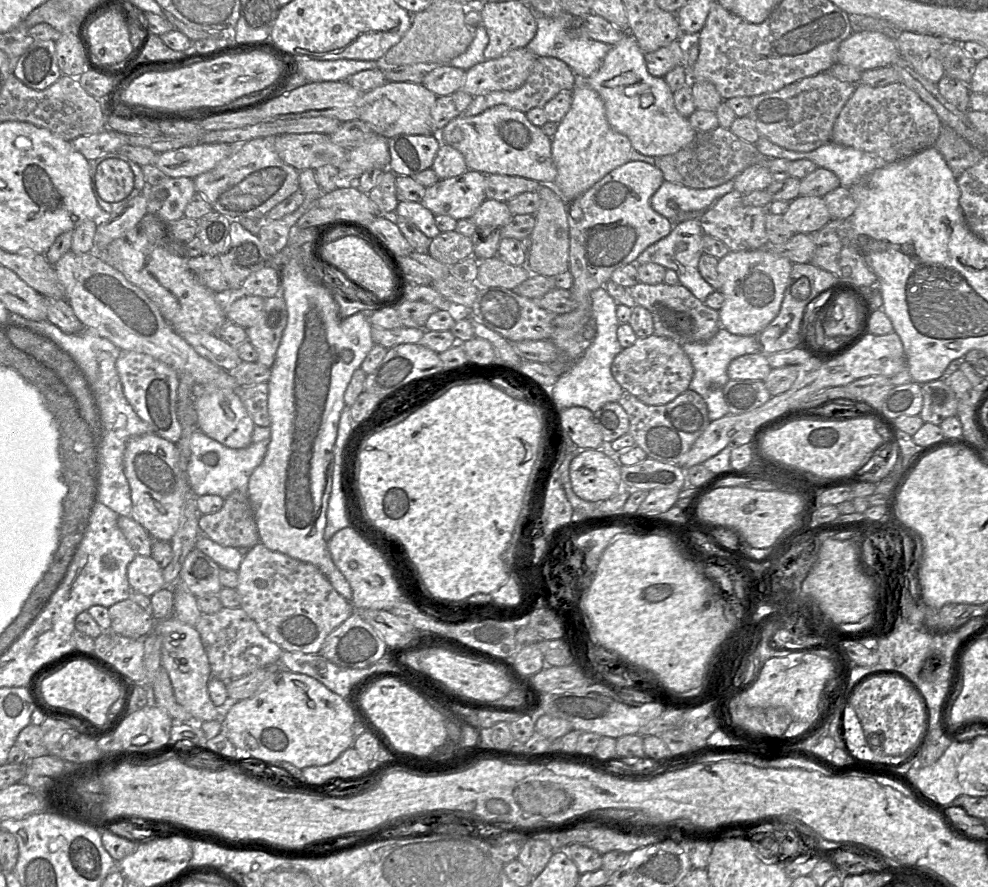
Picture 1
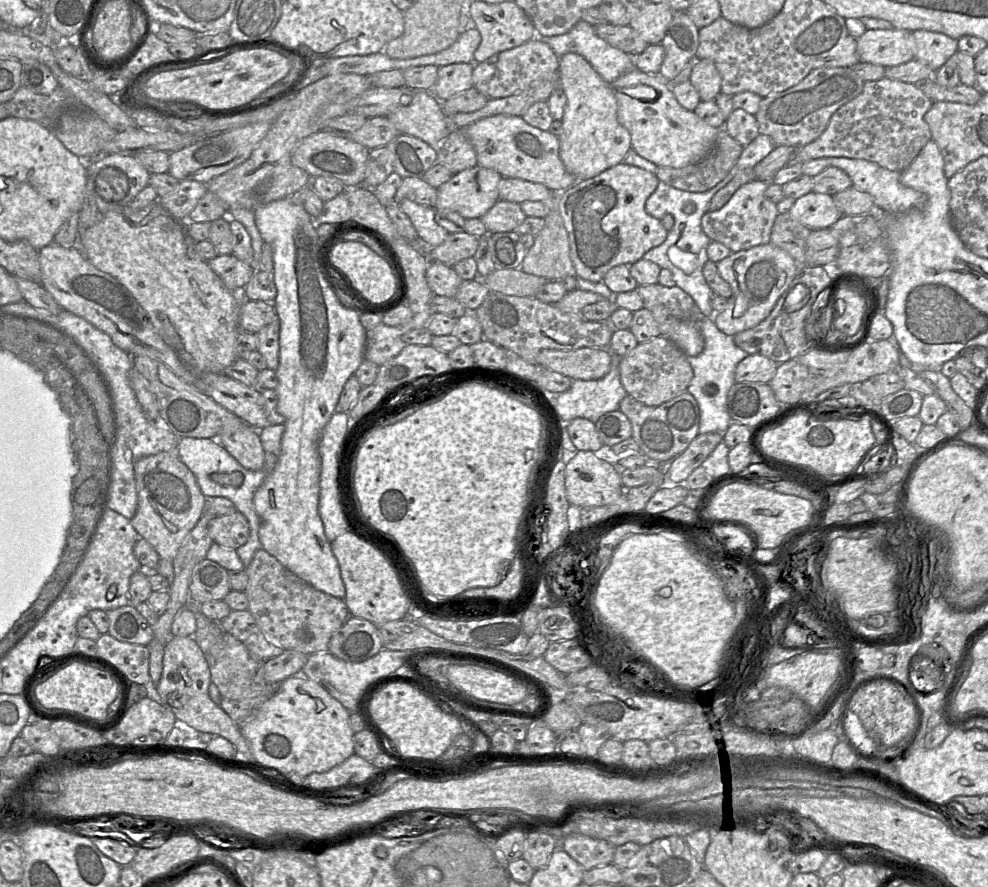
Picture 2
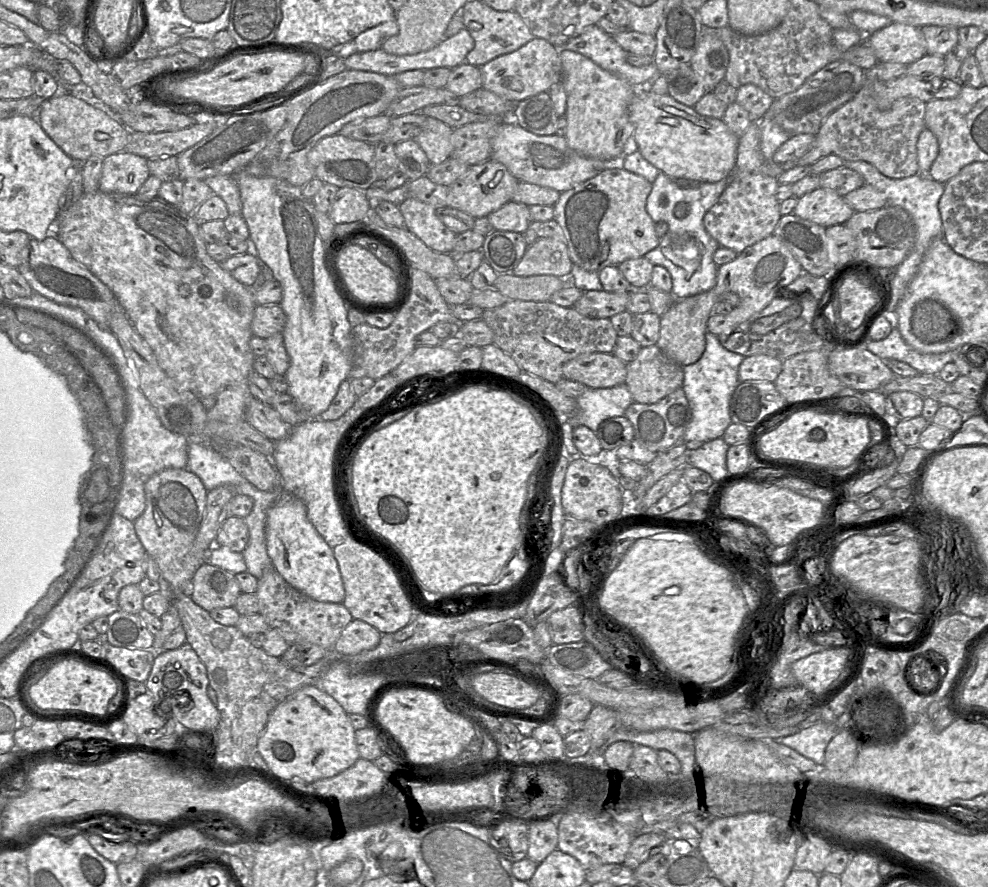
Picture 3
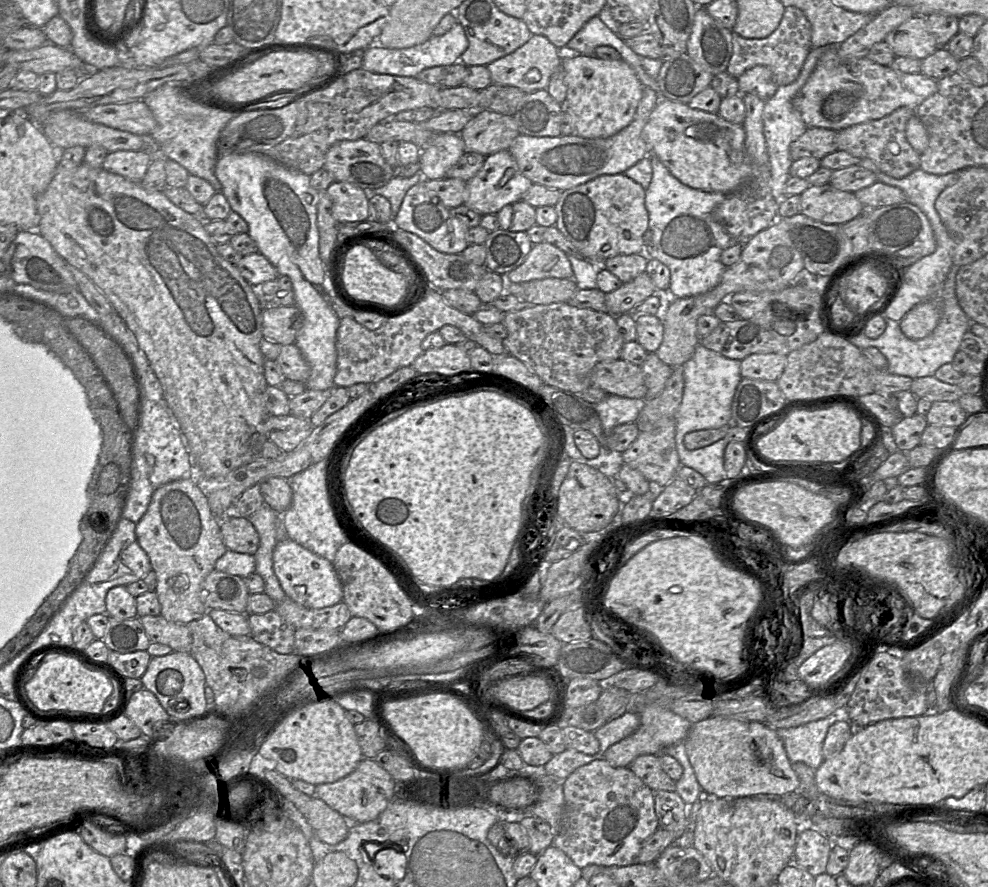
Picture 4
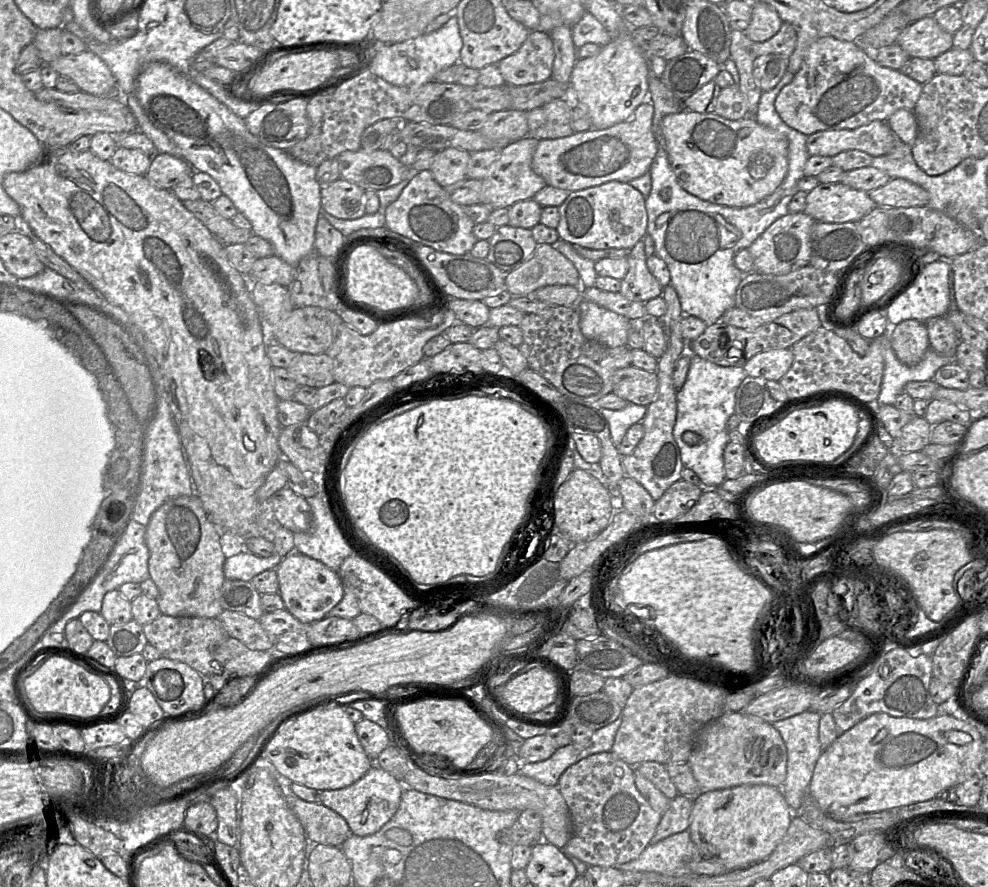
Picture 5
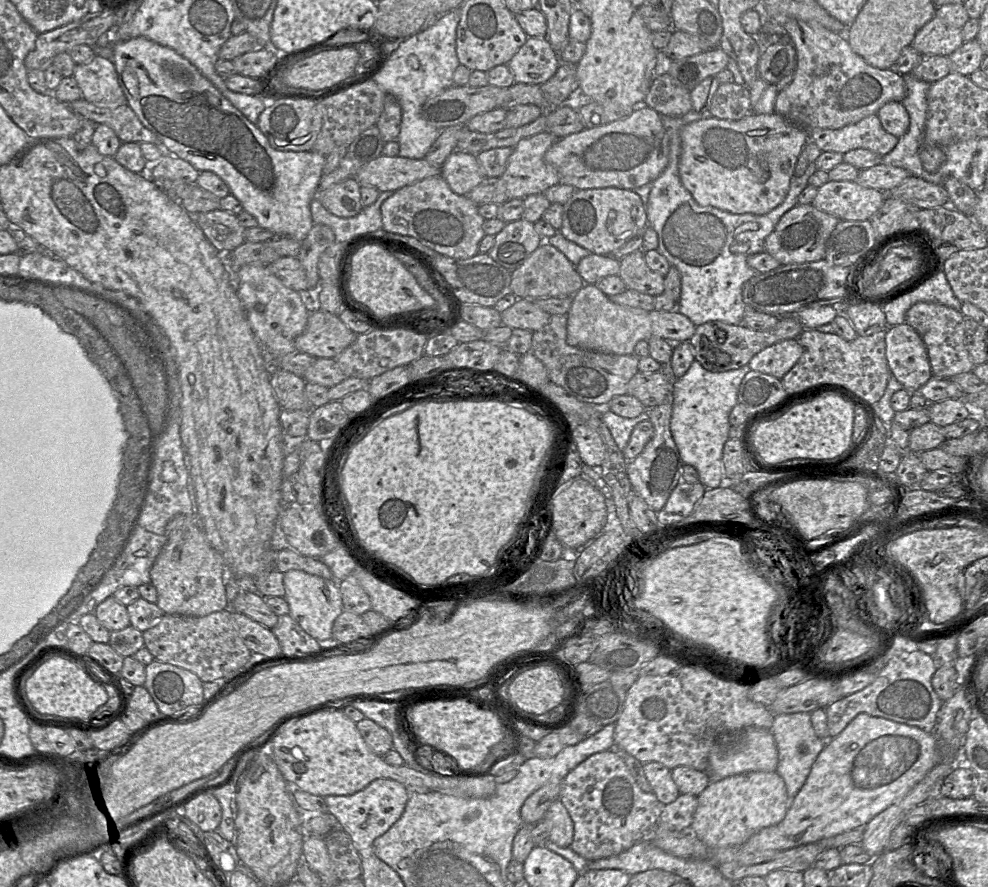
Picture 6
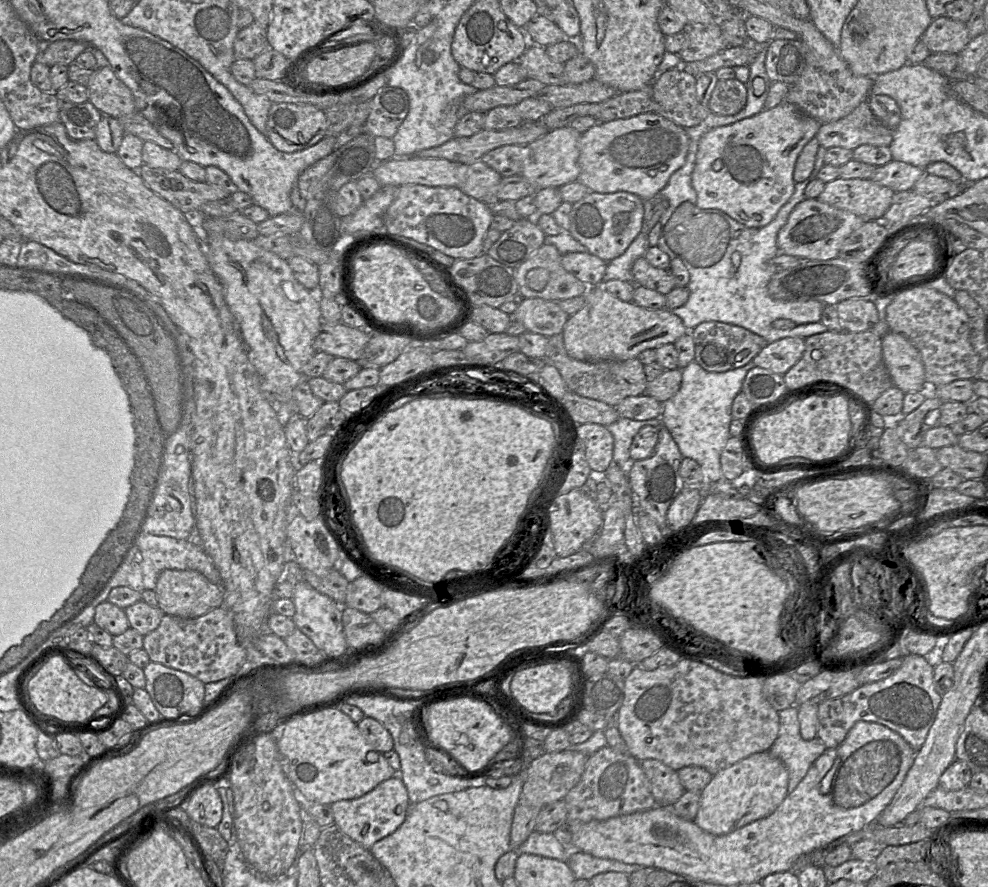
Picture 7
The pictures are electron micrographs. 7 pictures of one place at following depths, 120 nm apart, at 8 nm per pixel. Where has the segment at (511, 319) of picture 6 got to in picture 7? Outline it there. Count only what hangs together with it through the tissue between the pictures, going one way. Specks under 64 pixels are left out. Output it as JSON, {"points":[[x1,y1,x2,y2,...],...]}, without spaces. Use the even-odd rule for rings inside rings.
{"points":[[523,298,518,308,509,316,523,324,526,331,551,337,562,332,569,317,557,302]]}

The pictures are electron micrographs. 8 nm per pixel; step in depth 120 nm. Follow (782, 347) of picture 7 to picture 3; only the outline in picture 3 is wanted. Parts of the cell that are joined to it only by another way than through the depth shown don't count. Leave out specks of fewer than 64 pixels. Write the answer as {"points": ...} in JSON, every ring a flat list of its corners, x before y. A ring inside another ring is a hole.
{"points":[[767,355,745,357,738,369,740,383,748,381,774,383,782,371,783,361]]}

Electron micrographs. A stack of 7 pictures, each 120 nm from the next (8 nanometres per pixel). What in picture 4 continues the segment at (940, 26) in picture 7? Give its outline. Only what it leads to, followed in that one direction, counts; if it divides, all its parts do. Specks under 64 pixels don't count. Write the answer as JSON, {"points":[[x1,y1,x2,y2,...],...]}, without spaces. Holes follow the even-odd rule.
{"points":[[914,16,887,34,884,41,896,57,923,60,932,55,939,45,930,33,926,18]]}

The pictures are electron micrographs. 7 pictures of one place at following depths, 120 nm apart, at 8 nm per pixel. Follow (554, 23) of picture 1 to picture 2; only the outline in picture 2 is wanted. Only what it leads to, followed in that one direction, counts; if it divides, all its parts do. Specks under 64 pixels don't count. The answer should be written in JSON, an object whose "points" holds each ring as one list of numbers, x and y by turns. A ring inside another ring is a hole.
{"points":[[577,22,567,33,542,38,558,57,566,53,583,56,600,77,611,84,620,76,637,69,634,58,598,37,592,25]]}

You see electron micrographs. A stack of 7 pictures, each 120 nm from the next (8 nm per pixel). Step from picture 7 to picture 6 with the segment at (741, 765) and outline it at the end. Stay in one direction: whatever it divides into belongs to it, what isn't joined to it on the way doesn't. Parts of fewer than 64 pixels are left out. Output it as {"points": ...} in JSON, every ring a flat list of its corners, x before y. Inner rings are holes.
{"points":[[748,772,712,780,697,797,697,808,689,831,712,848,745,843,759,830,780,823,791,801,783,778,773,772]]}

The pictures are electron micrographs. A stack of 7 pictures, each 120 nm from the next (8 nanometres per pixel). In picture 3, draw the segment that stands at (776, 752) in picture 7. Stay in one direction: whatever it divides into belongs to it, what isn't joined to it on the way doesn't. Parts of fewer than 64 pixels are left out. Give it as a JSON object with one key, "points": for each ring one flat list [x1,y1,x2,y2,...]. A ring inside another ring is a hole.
{"points":[[816,722,794,735,786,736,776,741,813,760,818,766,823,766,825,750,839,729,839,724]]}

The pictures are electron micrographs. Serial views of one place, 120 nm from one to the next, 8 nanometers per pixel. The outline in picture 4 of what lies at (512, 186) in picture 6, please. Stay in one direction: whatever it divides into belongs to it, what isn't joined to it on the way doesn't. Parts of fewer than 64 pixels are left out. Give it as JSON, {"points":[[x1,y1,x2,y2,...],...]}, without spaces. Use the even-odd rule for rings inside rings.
{"points":[[508,150,486,156,482,168,466,181,467,200,464,205,481,216,497,214,504,206,522,200,524,193,532,186,532,181,519,170,518,164]]}

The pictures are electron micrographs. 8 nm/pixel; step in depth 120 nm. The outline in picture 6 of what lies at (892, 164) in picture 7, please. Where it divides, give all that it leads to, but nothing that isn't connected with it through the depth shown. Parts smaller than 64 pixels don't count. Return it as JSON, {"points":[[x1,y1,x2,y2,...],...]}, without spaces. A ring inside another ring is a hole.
{"points":[[881,163,871,168,860,170,856,182,861,186,888,193,910,175,903,168]]}

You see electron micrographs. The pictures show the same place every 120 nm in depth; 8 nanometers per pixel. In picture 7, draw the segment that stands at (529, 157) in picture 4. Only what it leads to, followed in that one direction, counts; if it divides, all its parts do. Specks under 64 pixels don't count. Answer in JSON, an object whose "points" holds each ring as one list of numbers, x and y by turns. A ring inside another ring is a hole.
{"points":[[654,112,630,118,598,122,579,140,580,174,577,181,590,192,629,192,642,200,653,199,666,186,670,176,680,169,690,146,685,130]]}

